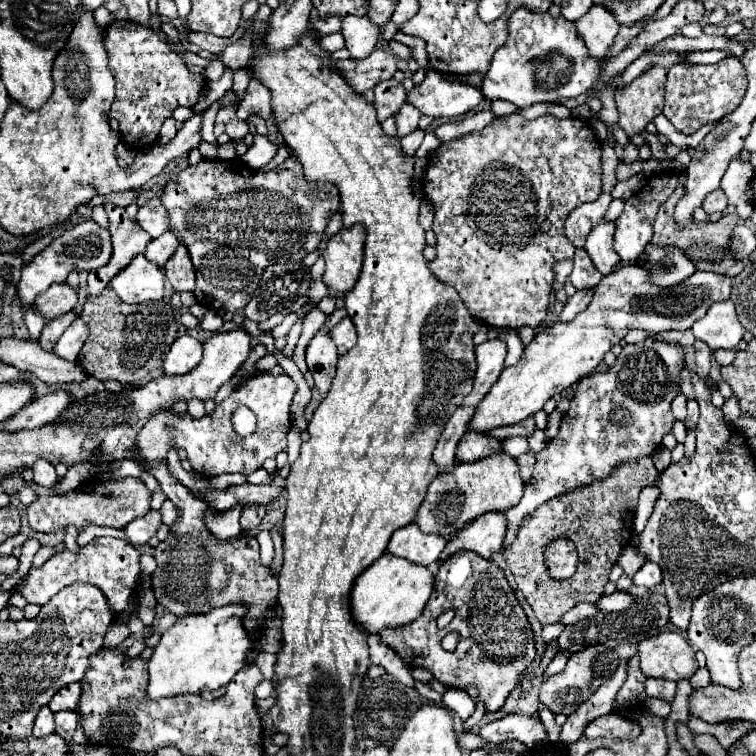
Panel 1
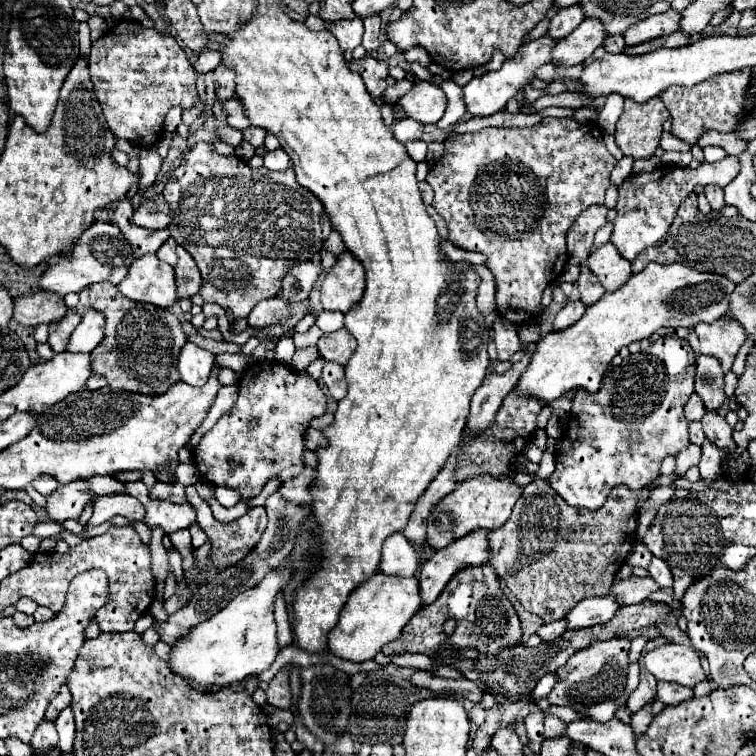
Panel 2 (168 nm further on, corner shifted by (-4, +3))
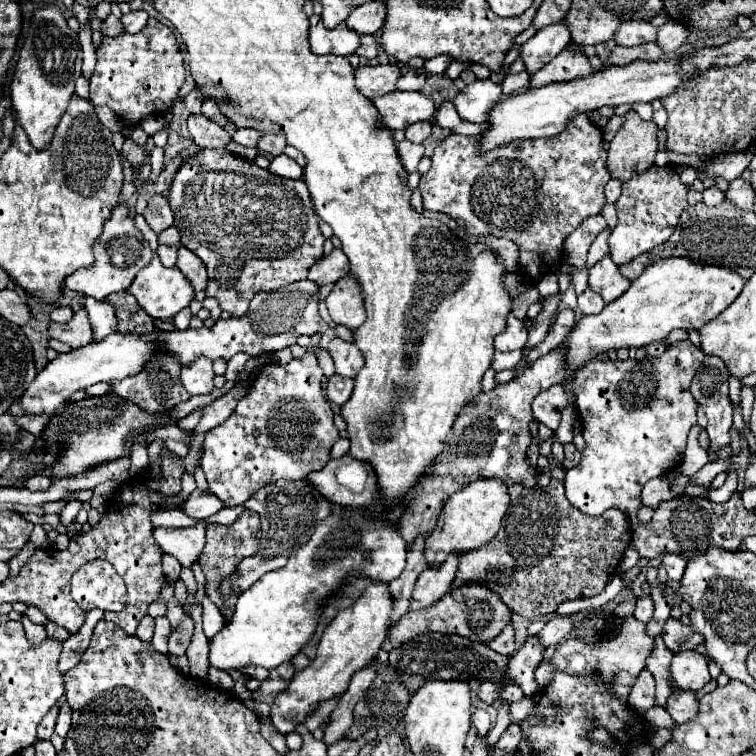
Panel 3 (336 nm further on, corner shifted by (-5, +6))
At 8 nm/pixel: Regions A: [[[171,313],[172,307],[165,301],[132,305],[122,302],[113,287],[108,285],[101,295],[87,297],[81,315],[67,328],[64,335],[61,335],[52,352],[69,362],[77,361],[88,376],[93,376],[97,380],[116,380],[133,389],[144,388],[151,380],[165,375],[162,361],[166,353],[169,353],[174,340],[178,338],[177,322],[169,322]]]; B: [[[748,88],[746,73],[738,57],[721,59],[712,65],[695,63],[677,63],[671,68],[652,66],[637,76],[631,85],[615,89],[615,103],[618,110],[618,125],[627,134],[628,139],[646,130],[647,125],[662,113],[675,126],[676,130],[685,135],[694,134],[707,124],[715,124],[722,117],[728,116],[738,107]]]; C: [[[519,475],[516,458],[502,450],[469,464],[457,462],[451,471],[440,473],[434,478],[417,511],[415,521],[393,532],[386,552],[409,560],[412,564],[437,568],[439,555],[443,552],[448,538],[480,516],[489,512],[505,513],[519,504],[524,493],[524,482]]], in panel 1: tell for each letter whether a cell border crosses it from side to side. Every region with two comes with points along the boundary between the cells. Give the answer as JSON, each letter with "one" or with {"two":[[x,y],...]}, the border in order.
{"A":{"two":[[78,316],[85,324],[88,335],[79,350],[76,360]]},"B":{"two":[[667,69],[664,91],[662,112]]},"C":{"two":[[414,521],[425,533],[434,533],[447,538]]}}

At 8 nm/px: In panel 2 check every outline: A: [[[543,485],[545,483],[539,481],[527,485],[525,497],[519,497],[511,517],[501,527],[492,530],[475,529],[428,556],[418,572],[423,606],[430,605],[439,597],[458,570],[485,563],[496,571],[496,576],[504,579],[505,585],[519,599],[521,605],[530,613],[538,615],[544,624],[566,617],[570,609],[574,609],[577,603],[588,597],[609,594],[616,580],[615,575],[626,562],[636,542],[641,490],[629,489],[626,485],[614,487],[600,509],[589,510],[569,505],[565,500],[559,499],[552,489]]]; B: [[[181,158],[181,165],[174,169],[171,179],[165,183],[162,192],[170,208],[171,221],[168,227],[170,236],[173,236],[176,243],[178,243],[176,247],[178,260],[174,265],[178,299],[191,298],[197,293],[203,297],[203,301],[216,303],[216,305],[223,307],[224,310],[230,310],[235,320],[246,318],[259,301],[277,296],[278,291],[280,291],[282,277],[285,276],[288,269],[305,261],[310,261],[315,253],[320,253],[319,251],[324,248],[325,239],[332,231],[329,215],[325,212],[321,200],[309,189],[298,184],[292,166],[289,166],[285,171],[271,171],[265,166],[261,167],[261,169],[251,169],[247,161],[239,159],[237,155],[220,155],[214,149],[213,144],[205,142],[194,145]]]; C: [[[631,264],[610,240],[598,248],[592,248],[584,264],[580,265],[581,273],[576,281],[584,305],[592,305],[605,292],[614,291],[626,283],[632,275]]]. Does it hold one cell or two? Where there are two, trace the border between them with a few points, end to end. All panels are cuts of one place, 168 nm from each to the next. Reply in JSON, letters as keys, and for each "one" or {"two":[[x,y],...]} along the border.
{"A":{"two":[[490,530],[488,533],[488,544],[491,554],[488,562]]},"B":{"two":[[178,244],[192,258],[199,271],[201,278],[199,293]]},"C":{"two":[[584,264],[596,276],[605,291]]}}

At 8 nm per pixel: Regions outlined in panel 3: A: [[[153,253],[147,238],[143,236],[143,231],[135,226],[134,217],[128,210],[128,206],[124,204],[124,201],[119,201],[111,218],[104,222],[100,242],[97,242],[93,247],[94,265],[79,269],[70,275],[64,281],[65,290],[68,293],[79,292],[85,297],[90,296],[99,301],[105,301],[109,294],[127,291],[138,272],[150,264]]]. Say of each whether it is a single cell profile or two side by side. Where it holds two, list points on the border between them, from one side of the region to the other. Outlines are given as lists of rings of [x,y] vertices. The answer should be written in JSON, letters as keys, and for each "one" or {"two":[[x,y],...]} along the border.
{"A":"one"}

